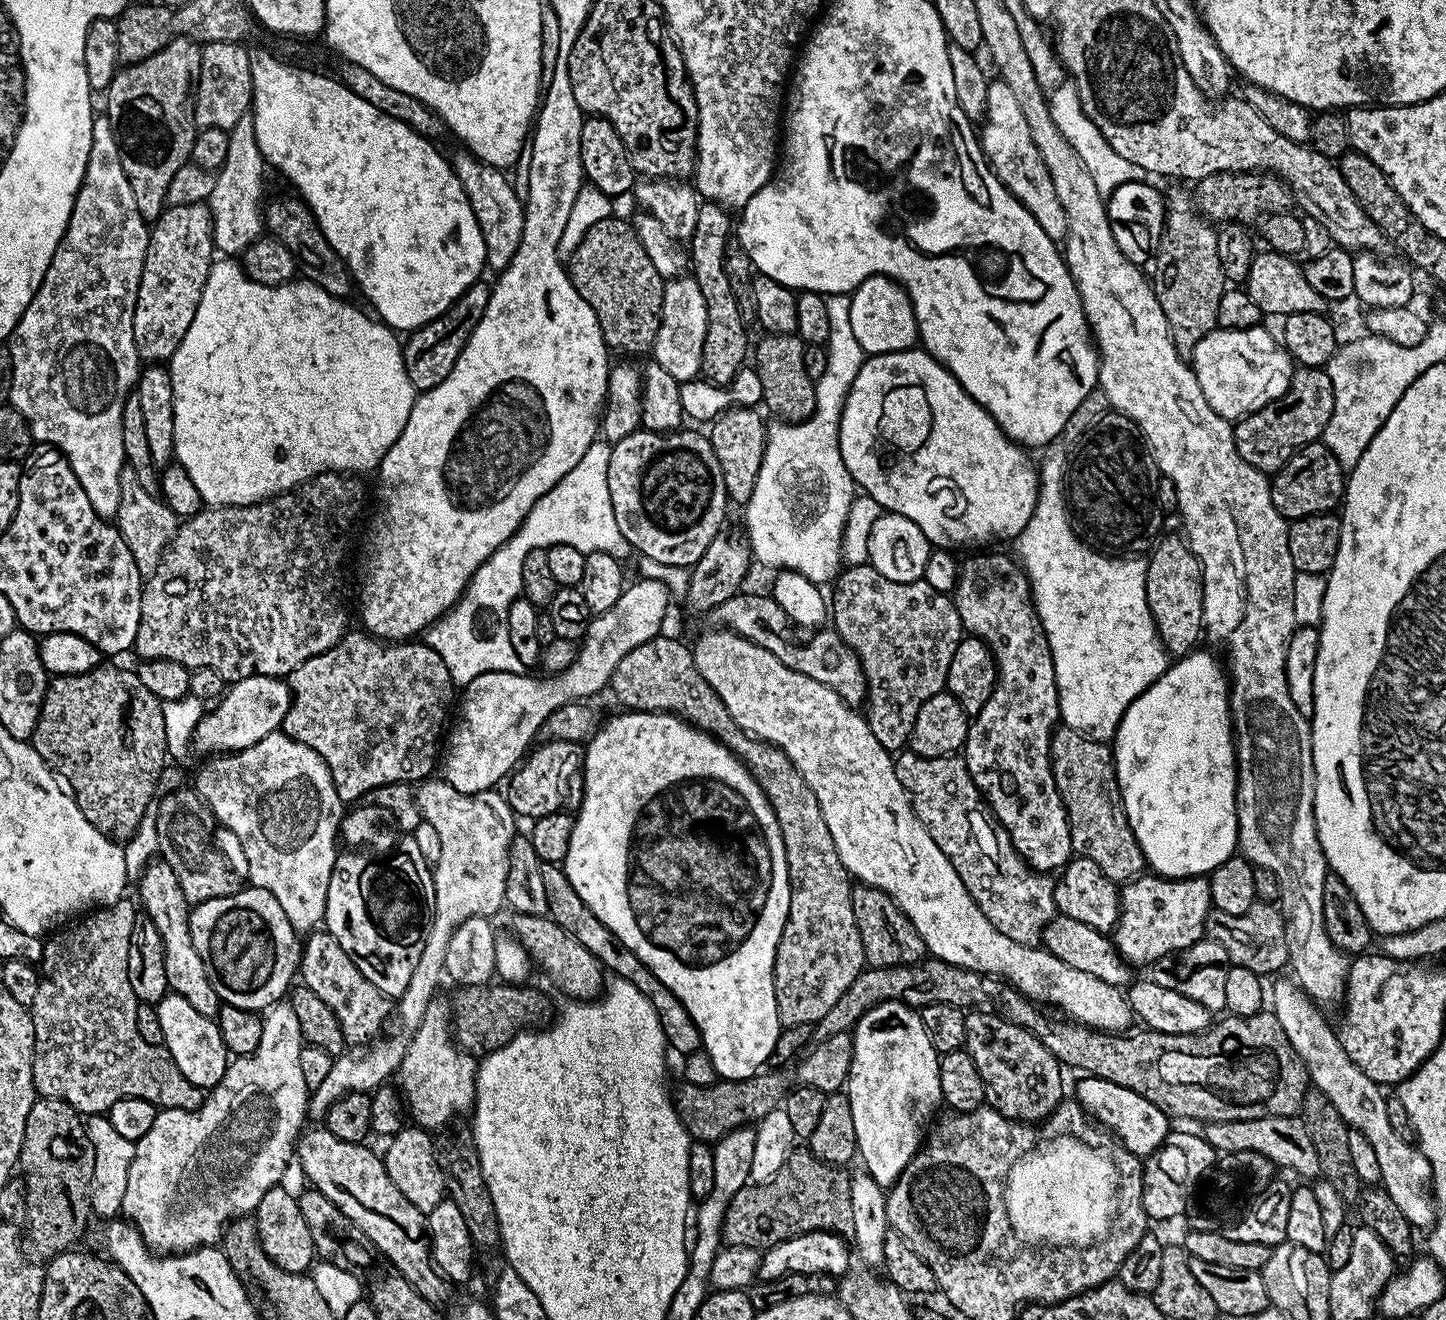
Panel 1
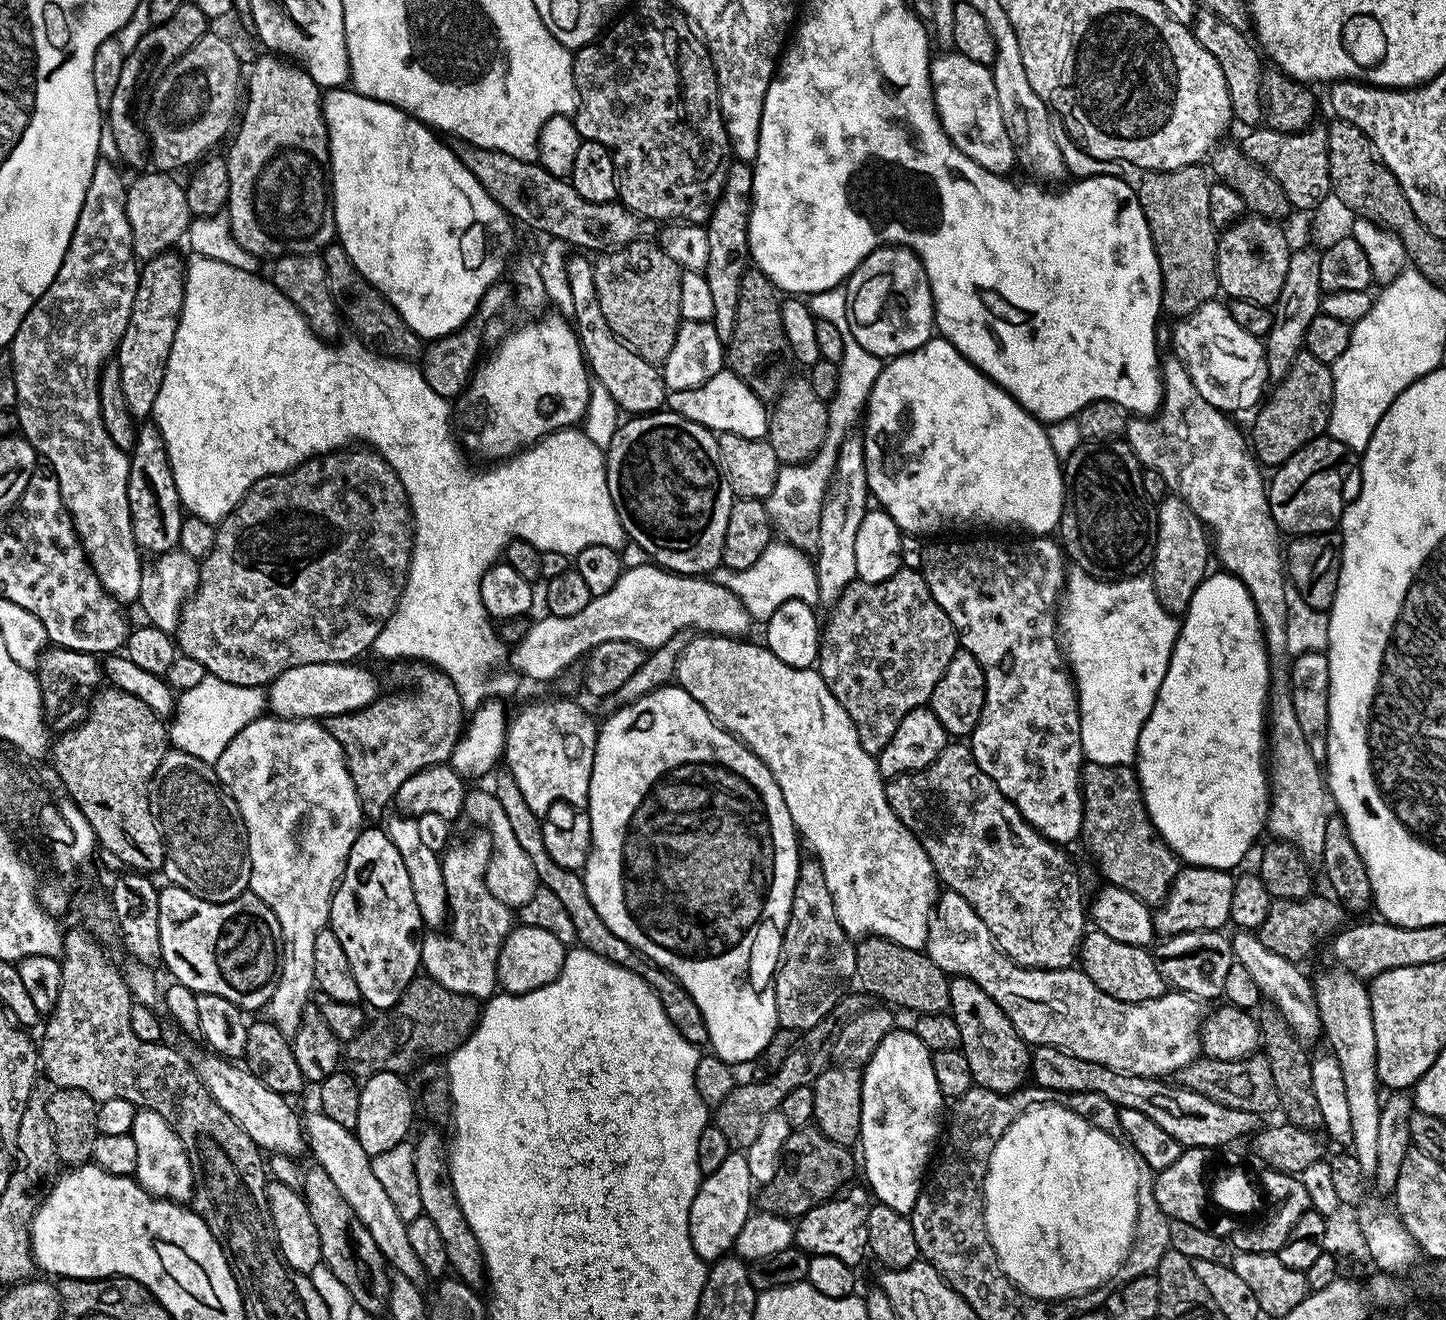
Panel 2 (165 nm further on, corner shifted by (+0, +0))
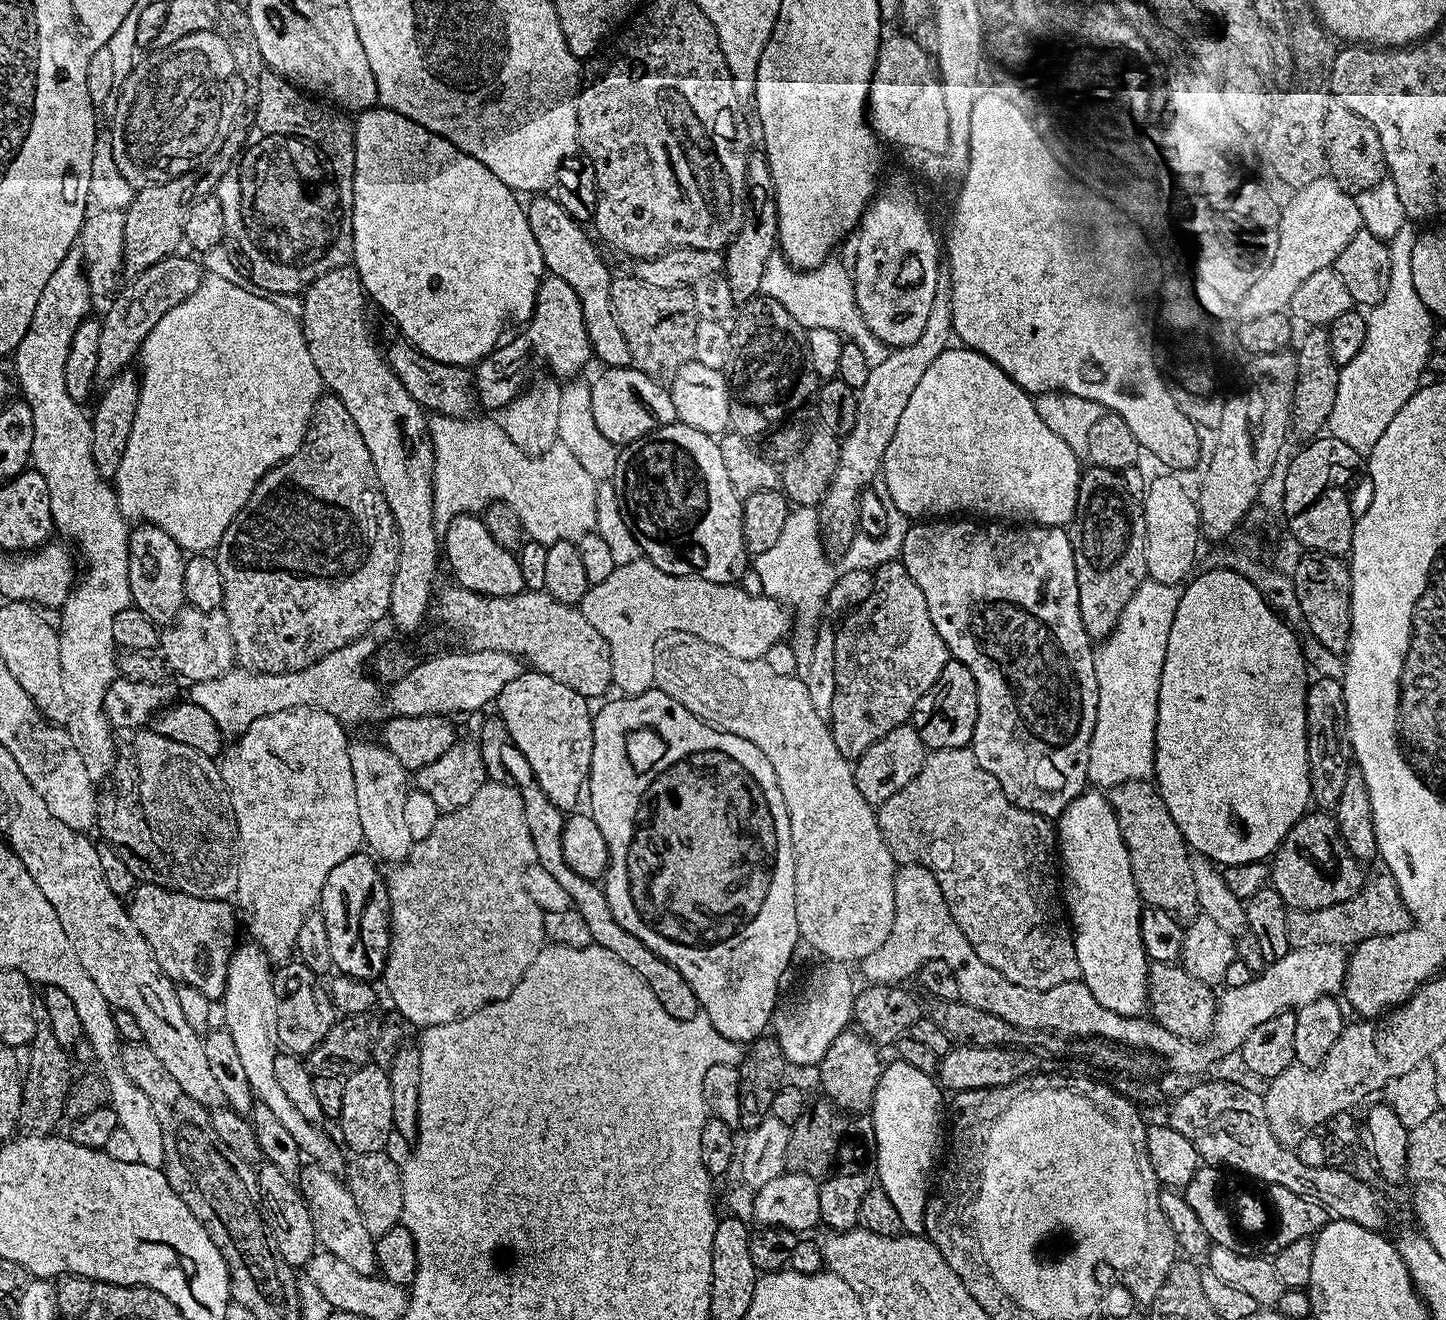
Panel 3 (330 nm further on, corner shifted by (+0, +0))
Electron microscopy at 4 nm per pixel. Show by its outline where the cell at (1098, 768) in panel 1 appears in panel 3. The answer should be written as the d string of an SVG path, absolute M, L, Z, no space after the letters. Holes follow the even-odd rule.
M1151 779L1135 780L1134 782L1122 782L1118 786L1107 789L1108 805L1114 810L1118 818L1118 830L1122 834L1122 842L1128 848L1130 858L1130 870L1134 874L1136 892L1141 901L1149 908L1166 910L1176 920L1187 922L1195 920L1200 912L1198 902L1198 890L1194 890L1194 870L1190 870L1190 851L1182 830L1178 830L1178 822L1170 814L1166 802L1160 796L1160 789Z

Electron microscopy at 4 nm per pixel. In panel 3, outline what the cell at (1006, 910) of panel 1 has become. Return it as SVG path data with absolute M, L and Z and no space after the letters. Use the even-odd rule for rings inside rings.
M971 747L951 748L950 750L929 751L924 757L922 770L898 794L886 798L886 802L879 805L876 812L876 821L880 824L880 832L888 849L892 851L897 861L909 864L920 864L926 870L930 870L935 876L942 894L946 898L949 910L957 926L966 934L966 938L974 946L978 958L986 962L994 970L998 970L1010 982L1018 986L1026 986L1030 990L1050 990L1054 986L1062 986L1071 980L1080 980L1080 967L1078 966L1078 954L1076 953L1076 941L1073 929L1066 919L1065 909L1062 907L1062 896L1058 891L1058 832L1053 821L1047 816L1039 816L1037 812L1028 812L1025 808L1019 808L1006 798L1002 786L982 766L978 766L978 758L974 758Z

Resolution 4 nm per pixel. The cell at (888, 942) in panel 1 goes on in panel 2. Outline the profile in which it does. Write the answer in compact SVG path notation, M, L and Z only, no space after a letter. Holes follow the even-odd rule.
M866 936L856 944L855 979L869 997L881 996L885 1005L893 1009L905 1008L911 1014L934 1014L948 1012L950 990L949 973L943 972L927 951L898 946L881 936Z

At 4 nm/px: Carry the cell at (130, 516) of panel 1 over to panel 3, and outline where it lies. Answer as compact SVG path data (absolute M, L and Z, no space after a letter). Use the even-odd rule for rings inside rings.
M191 606L185 607L176 617L174 626L160 632L159 651L164 663L173 673L185 676L188 682L201 684L207 680L217 680L227 672L233 671L236 664L234 642L230 638L230 626L222 610L203 612Z

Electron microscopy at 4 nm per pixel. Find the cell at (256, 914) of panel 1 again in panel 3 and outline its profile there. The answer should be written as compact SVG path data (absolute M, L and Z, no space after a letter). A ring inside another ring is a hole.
M137 883L126 907L138 934L142 934L158 966L172 981L200 990L211 1002L223 997L228 963L238 944L237 913L228 900L203 900L162 884Z

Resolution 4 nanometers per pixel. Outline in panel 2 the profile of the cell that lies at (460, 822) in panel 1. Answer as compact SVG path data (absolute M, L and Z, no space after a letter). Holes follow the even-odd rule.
M469 791L465 795L462 812L464 816L468 815L476 826L483 826L492 841L492 857L486 866L484 875L484 881L490 894L494 894L494 898L498 898L498 902L502 902L507 908L518 910L522 906L526 906L526 902L530 902L530 898L534 898L538 887L534 862L530 862L528 855L522 851L522 846L518 843L518 838L506 818L505 812L502 811L496 795L491 791Z

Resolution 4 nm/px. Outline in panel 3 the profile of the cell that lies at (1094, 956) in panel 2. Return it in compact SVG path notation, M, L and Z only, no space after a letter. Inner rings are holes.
M1149 963L1148 1008L1151 1019L1183 1040L1198 1042L1209 1035L1212 1019L1216 1016L1217 1002L1212 992L1209 985L1198 982L1198 978L1186 974L1186 970L1176 964Z

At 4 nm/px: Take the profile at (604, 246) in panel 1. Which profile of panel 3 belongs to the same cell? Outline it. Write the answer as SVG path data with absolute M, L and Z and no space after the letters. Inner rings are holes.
M625 274L625 276L617 275L613 279L610 298L618 330L622 330L622 335L626 337L626 346L630 346L634 367L661 385L671 385L678 370L682 370L682 366L686 366L694 359L694 330L698 317L693 293L687 287L663 289L659 286L650 286L631 274Z

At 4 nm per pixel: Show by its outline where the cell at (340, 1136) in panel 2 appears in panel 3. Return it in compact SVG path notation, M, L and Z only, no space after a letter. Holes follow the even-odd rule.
M255 942L241 943L232 953L231 961L228 963L228 981L226 990L222 997L224 1004L224 1024L223 1027L234 1038L234 1046L238 1049L238 1058L242 1058L242 1067L246 1070L246 1078L252 1087L253 1097L259 1103L270 1106L270 1110L282 1121L282 1126L286 1126L287 1132L294 1137L294 1142L298 1142L301 1153L305 1157L311 1158L315 1163L323 1168L336 1170L340 1164L340 1152L332 1145L332 1140L323 1132L323 1127L311 1124L298 1110L294 1110L294 1102L286 1098L286 1093L282 1086L278 1086L278 1078L274 1078L274 1058L278 1055L278 1000L277 992L273 984L273 969L264 949Z

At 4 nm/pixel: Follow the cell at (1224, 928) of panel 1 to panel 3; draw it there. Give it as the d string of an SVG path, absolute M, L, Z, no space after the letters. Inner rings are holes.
M1380 870L1376 877L1369 879L1364 887L1358 890L1346 902L1334 906L1322 906L1322 910L1289 911L1286 922L1289 948L1306 946L1326 946L1327 944L1360 944L1363 940L1375 942L1382 936L1399 938L1413 927L1414 921L1408 907L1402 902L1398 886L1387 870Z

